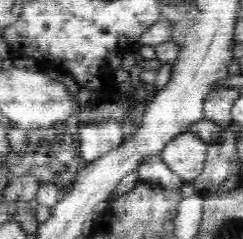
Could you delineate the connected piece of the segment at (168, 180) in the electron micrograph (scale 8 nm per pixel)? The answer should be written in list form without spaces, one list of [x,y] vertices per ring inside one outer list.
[[[160,153],[143,154],[134,172],[139,179],[147,180],[156,186],[162,184],[169,188],[177,188],[178,185],[185,184],[182,178],[175,174],[162,159]]]

